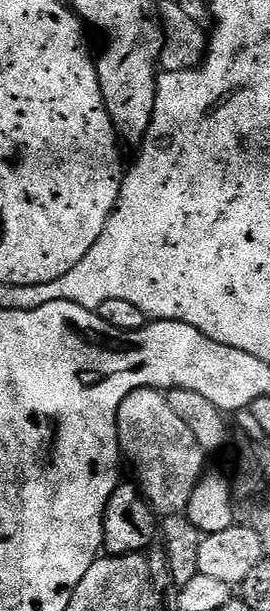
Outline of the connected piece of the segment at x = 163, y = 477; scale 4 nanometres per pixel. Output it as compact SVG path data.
M142 387L119 406L119 446L139 462L137 486L160 516L186 512L193 489L205 474L208 452L193 437L193 429L173 413L166 394Z

